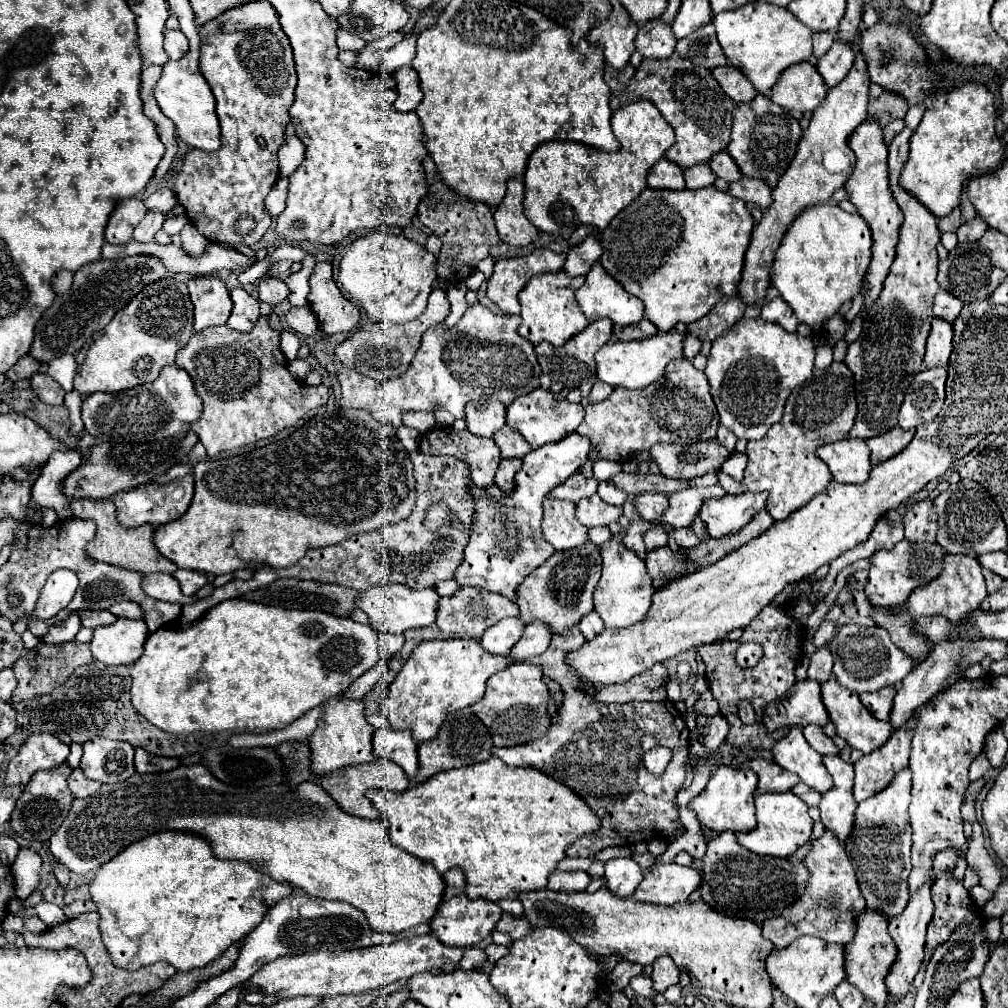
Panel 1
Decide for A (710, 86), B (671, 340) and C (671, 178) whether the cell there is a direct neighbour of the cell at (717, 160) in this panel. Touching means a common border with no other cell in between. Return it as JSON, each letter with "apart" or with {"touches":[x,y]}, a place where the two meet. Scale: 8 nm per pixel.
{"A":{"touches":[715,153]},"B":"apart","C":"apart"}

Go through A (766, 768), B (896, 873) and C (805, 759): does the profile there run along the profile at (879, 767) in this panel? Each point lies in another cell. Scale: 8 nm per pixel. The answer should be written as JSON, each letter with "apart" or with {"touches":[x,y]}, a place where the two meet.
{"A":"apart","B":{"touches":[886,785]},"C":"apart"}

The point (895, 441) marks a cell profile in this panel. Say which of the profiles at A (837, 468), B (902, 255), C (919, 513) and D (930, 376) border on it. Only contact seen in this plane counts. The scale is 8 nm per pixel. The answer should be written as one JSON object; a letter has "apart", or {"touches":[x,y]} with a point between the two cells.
{"A":{"touches":[869,453]},"B":{"touches":[881,434]},"C":"apart","D":{"touches":[905,429]}}

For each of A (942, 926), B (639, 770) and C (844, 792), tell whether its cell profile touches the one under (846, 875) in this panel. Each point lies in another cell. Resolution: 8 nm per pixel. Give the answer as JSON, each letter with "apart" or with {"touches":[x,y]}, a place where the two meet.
{"A":"apart","B":"apart","C":{"touches":[834,834]}}

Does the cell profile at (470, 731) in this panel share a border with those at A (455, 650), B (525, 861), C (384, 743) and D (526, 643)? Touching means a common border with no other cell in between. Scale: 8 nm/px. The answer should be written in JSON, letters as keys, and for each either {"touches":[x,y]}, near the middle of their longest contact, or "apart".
{"A":{"touches":[443,723]},"B":{"touches":[452,769]},"C":{"touches":[417,763]},"D":"apart"}

